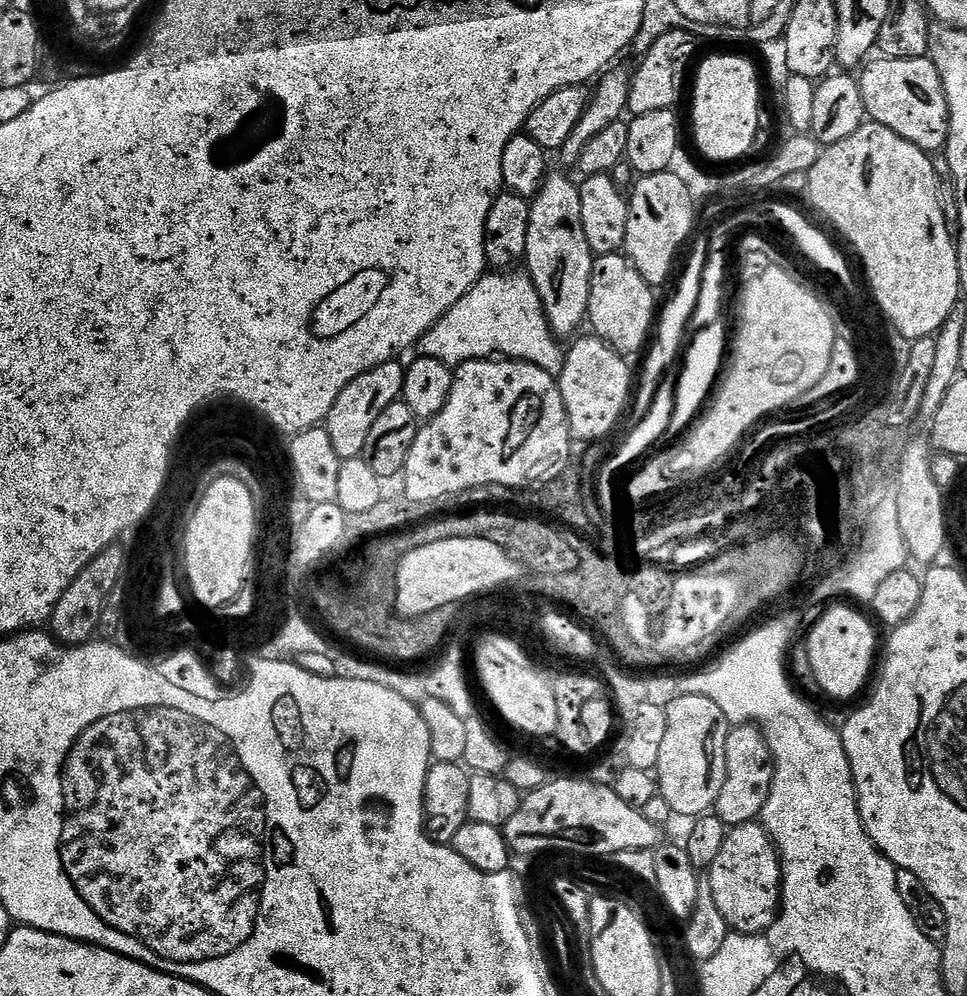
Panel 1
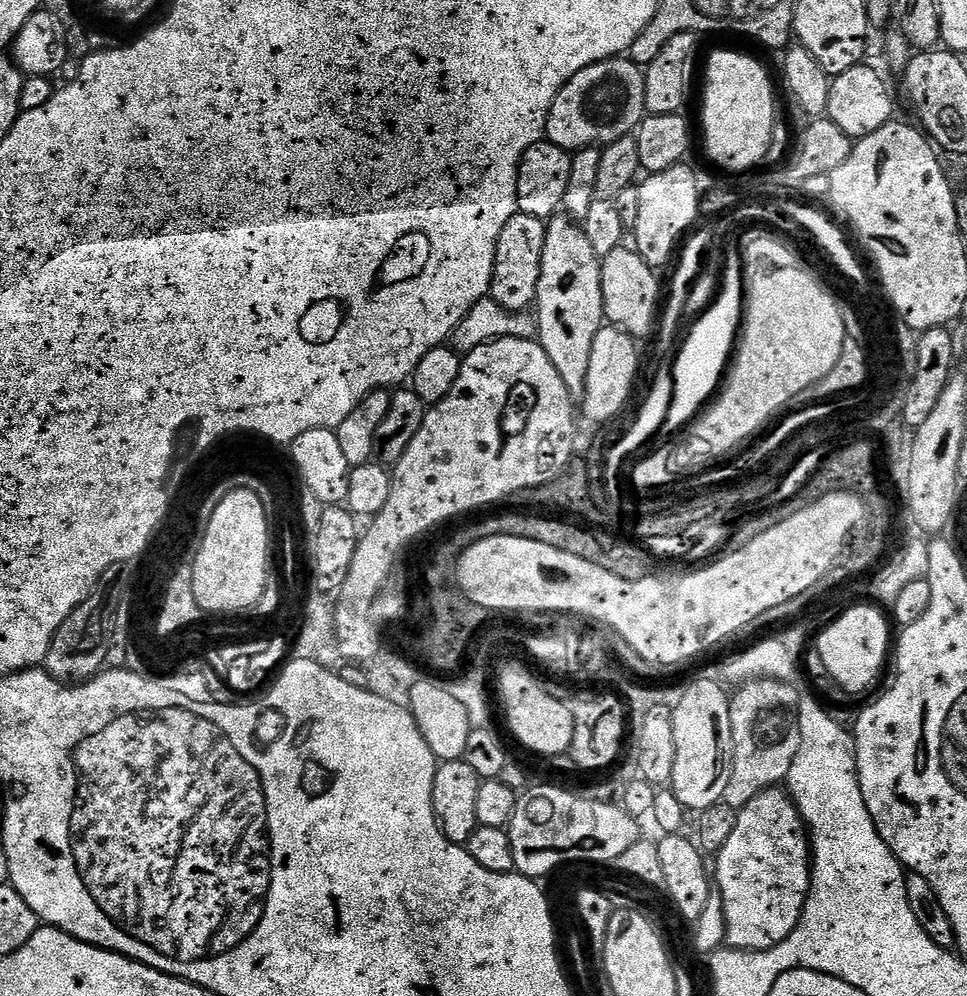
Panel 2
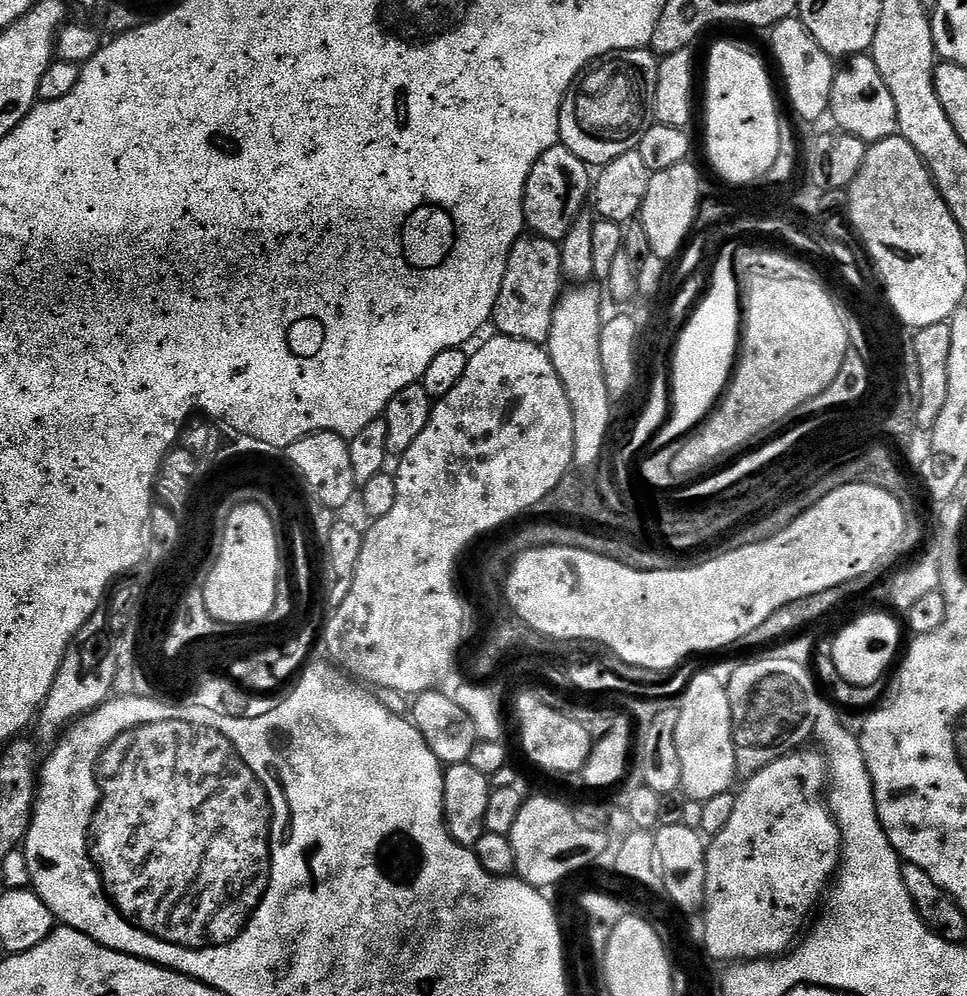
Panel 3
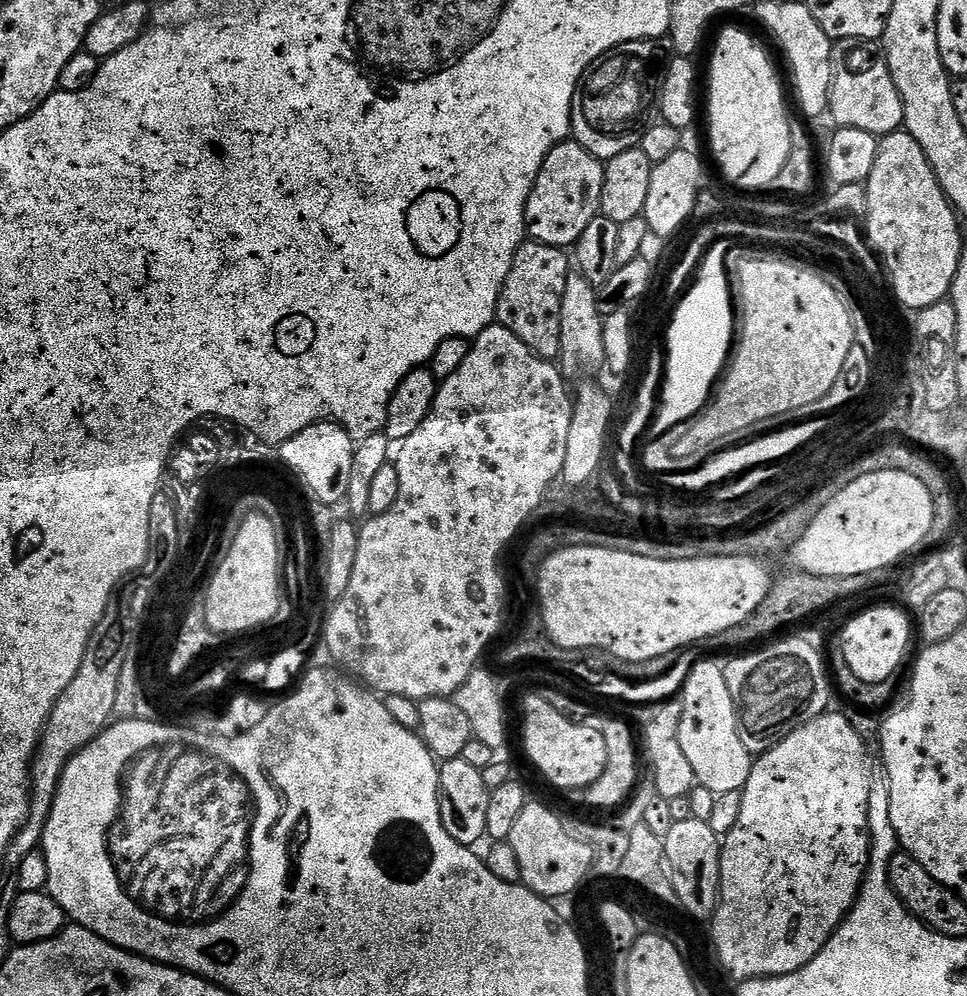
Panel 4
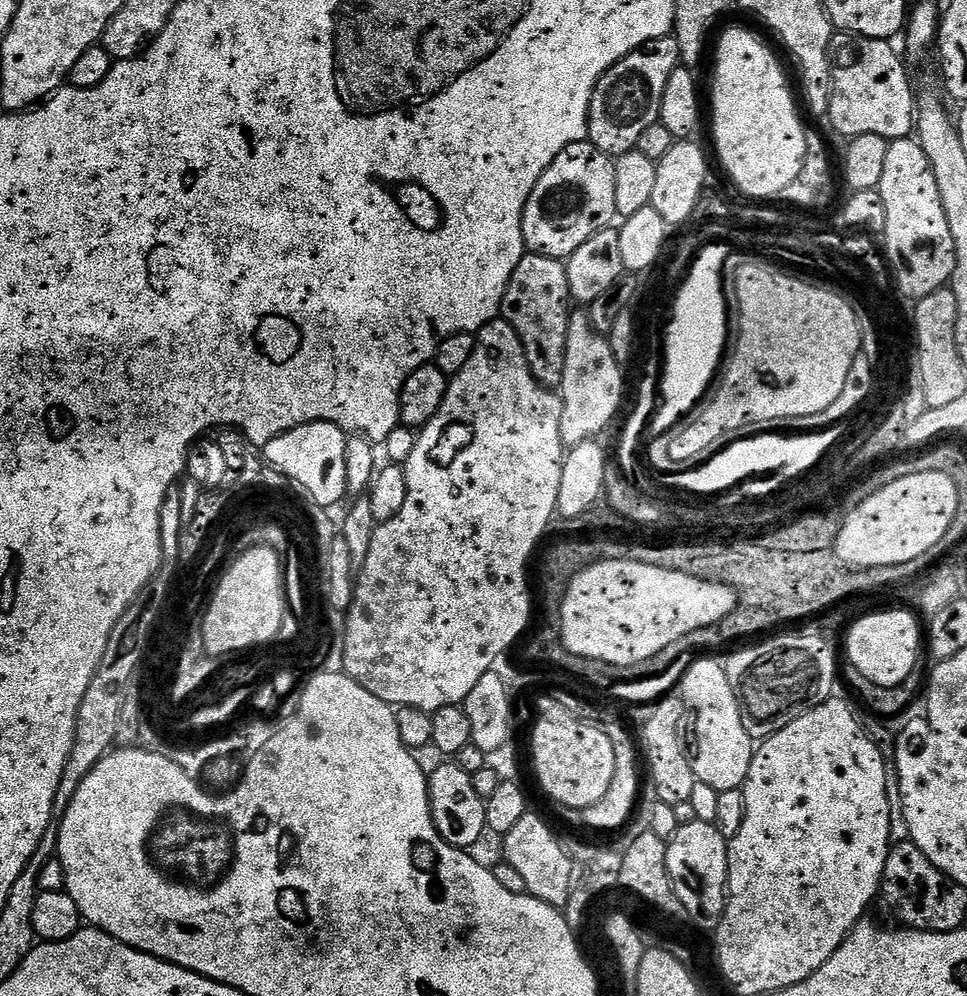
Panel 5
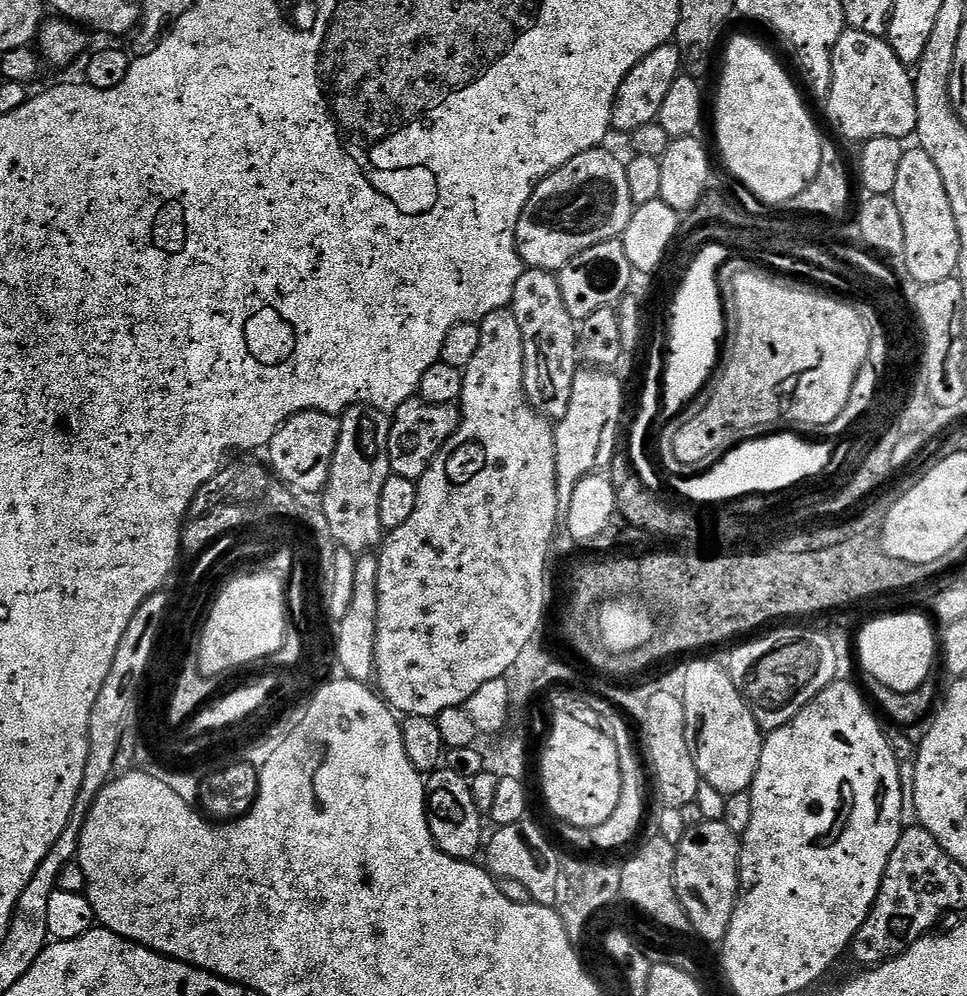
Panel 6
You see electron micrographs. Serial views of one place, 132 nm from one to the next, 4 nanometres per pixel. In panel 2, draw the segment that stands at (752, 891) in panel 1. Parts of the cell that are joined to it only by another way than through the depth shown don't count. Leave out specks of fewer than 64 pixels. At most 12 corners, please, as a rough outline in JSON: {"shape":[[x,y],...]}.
{"shape":[[768,788],[715,853],[727,947],[768,952],[812,889],[810,836]]}

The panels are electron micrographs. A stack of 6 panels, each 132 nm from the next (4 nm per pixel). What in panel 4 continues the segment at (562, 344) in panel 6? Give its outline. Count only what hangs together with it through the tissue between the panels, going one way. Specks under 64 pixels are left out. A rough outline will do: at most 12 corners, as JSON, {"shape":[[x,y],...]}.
{"shape":[[529,239],[500,286],[495,323],[535,356],[560,354],[570,256]]}

